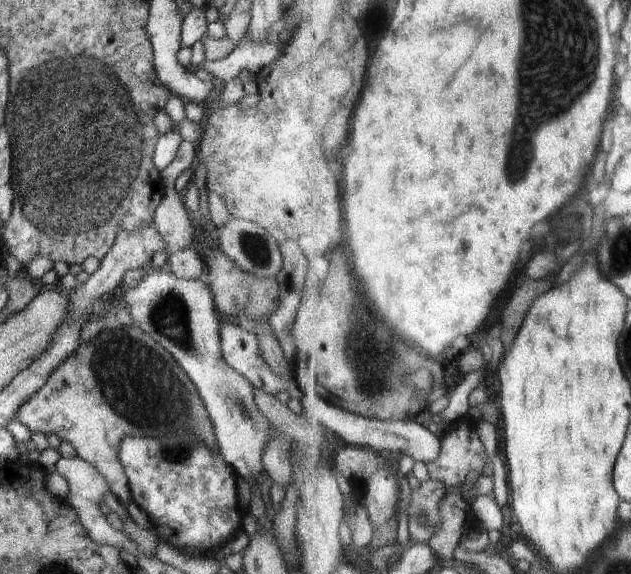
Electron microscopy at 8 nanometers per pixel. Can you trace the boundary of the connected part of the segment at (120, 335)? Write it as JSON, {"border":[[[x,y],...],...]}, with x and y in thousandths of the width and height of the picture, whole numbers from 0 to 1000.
{"border":[[[173,564],[149,596],[132,606],[122,606],[120,613],[81,648],[73,669],[65,672],[49,695],[27,711],[25,737],[51,754],[67,753],[71,758],[82,754],[97,768],[111,770],[130,801],[139,803],[168,831],[176,859],[197,885],[198,878],[209,871],[201,829],[187,789],[190,772],[201,760],[252,765],[292,753],[304,756],[317,774],[331,782],[344,789],[349,784],[336,733],[311,671],[276,627],[276,620],[269,620],[269,613],[263,613],[250,596],[244,596],[212,564],[195,571]]]}

